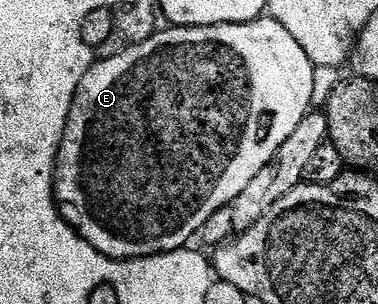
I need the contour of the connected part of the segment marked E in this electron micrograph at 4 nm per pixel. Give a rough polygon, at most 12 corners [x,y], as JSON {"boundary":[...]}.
{"boundary":[[276,19],[170,26],[88,68],[63,218],[183,249],[311,113]]}

